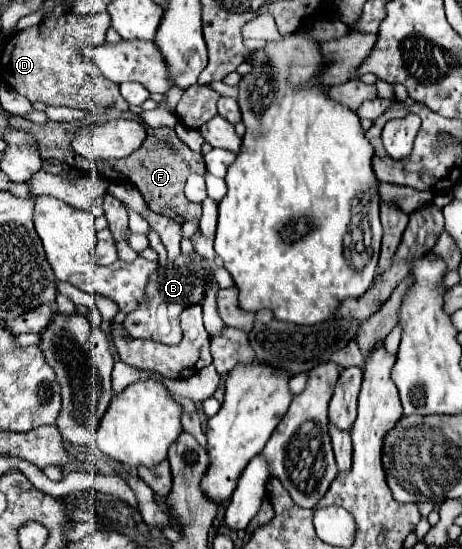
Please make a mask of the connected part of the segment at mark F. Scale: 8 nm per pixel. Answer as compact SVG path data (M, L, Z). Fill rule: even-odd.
M145 126L145 130L147 130L147 138L143 142L143 148L139 148L137 152L133 152L131 156L127 156L123 160L117 160L117 176L121 180L135 184L141 190L141 194L145 196L145 200L153 212L169 216L177 224L183 224L191 218L199 218L201 204L189 202L183 194L183 188L185 188L185 180L191 172L205 174L203 156L199 152L189 150L189 146L177 138L173 128L165 128L165 126L157 128L157 134L155 134L155 128ZM163 140L169 140L171 144L175 144L175 152L171 152L171 148L163 146Z

